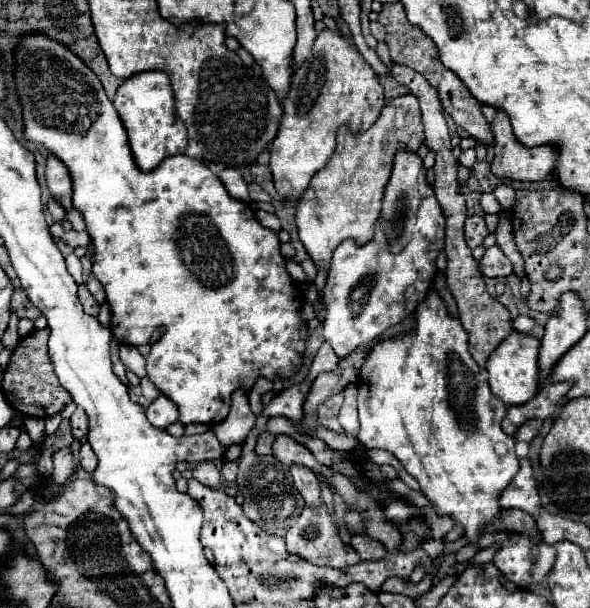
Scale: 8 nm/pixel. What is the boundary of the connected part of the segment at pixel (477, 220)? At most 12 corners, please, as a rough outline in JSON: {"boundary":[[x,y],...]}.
{"boundary":[[482,215],[466,219],[466,243],[470,249],[482,245],[488,229]]}

